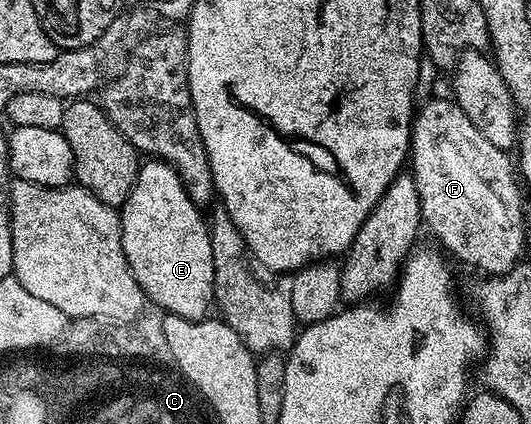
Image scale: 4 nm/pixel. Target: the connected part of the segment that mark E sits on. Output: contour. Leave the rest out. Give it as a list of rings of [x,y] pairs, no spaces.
[[[149,159],[137,170],[131,195],[120,206],[123,255],[146,298],[165,313],[202,320],[214,304],[213,252],[207,217],[187,195],[179,175],[165,161]]]

